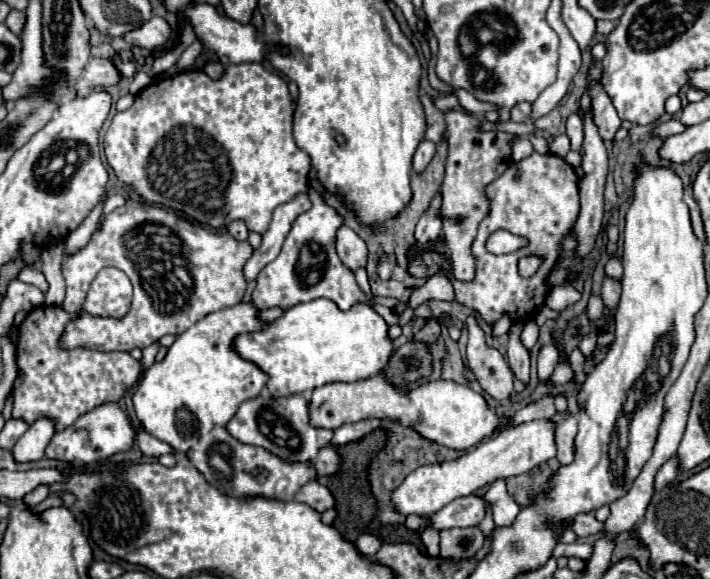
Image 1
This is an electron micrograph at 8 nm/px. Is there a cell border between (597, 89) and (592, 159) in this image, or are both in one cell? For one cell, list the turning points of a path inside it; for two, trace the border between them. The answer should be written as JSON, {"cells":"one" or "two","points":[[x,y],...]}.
{"cells":"two","points":[[588,89],[588,91],[592,95],[592,111],[594,121],[595,124],[597,124],[600,135],[603,137],[604,141]]}

